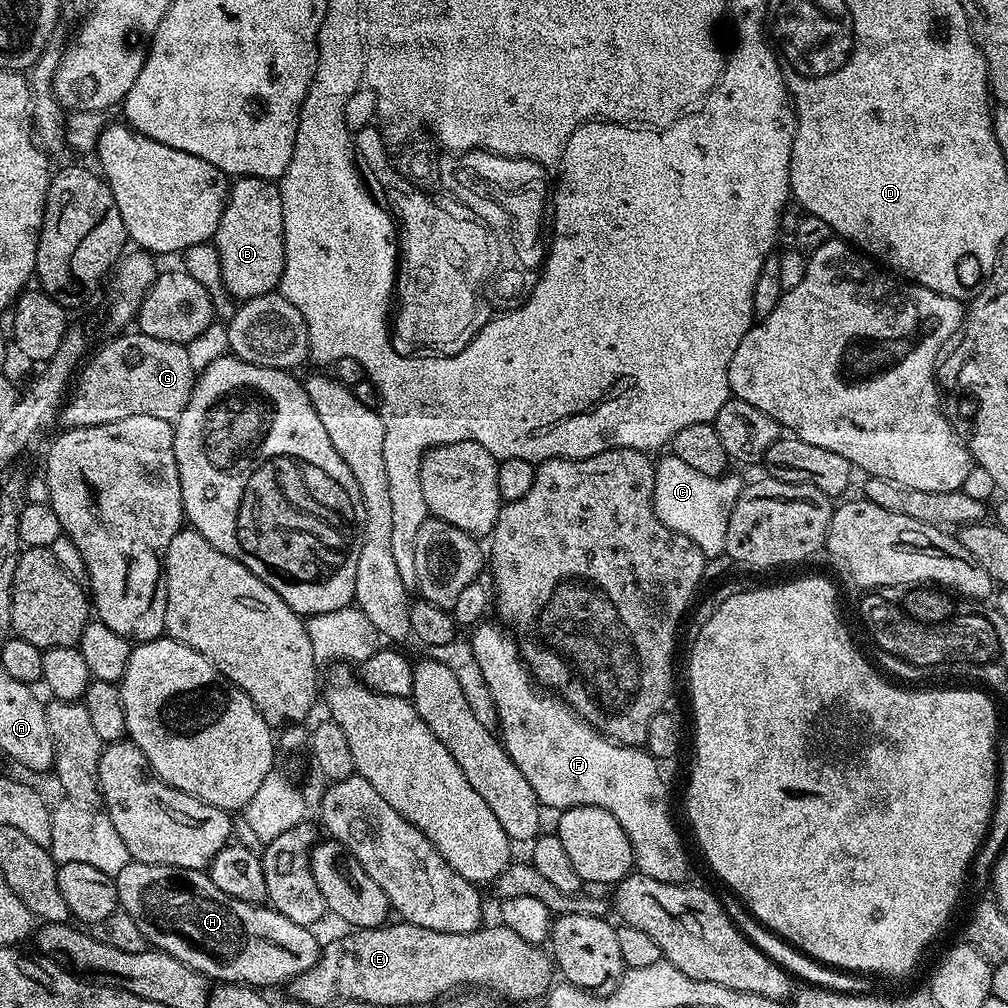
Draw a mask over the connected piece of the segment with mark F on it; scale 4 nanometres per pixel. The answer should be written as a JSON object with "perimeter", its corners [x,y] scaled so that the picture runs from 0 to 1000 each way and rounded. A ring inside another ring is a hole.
{"perimeter":[[[477,618],[469,626],[473,627],[466,631],[470,652],[473,653],[474,662],[478,665],[492,701],[496,736],[506,748],[510,760],[518,764],[522,776],[526,776],[526,784],[530,784],[533,794],[541,803],[559,804],[576,798],[597,800],[597,804],[605,804],[605,808],[613,812],[617,823],[621,823],[625,831],[627,852],[634,864],[653,875],[680,876],[684,872],[683,849],[679,846],[679,837],[671,826],[671,817],[667,814],[666,804],[663,803],[663,782],[659,779],[658,768],[655,767],[656,759],[638,741],[604,734],[573,710],[561,694],[537,683],[528,674],[528,668],[520,658],[511,634],[495,618],[484,618]]]}

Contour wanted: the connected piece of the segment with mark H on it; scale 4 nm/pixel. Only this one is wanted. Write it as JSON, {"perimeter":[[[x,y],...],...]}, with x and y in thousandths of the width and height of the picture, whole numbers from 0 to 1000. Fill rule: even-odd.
{"perimeter":[[[128,852],[127,857],[121,859],[121,863],[113,872],[115,875],[115,892],[118,900],[125,907],[129,907],[129,911],[133,911],[133,916],[137,919],[137,923],[141,923],[144,934],[154,943],[164,944],[173,950],[177,950],[177,954],[188,958],[193,964],[198,964],[207,973],[221,974],[223,976],[245,976],[253,978],[258,982],[266,982],[269,976],[285,977],[296,966],[300,966],[308,958],[312,958],[312,954],[317,949],[319,937],[318,934],[313,934],[312,927],[313,925],[309,920],[302,920],[296,918],[295,915],[288,915],[288,911],[284,911],[284,907],[274,904],[269,899],[240,895],[236,891],[225,889],[220,883],[216,883],[216,879],[212,879],[212,875],[206,870],[205,864],[197,861],[178,861],[177,859],[169,859],[168,857],[146,857],[140,853]]]}

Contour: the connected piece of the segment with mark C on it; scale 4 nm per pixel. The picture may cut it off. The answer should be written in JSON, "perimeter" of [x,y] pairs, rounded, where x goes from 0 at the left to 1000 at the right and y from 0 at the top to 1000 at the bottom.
{"perimeter":[[[660,450],[650,457],[649,486],[647,487],[647,505],[653,515],[665,526],[685,534],[688,542],[698,549],[699,553],[719,551],[720,526],[722,515],[732,498],[736,479],[727,470],[701,472],[692,470],[686,462],[681,462],[677,454]]]}

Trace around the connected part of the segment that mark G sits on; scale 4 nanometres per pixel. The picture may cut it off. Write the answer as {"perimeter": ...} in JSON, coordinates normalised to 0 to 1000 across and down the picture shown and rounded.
{"perimeter":[[[127,327],[112,333],[115,334],[108,341],[101,342],[92,351],[91,358],[89,353],[78,366],[70,386],[71,394],[69,389],[58,409],[63,424],[101,423],[105,419],[117,419],[117,415],[129,415],[133,411],[149,411],[149,415],[174,419],[188,395],[196,372],[195,366],[190,366],[188,346],[182,341],[149,335],[137,327]]]}

